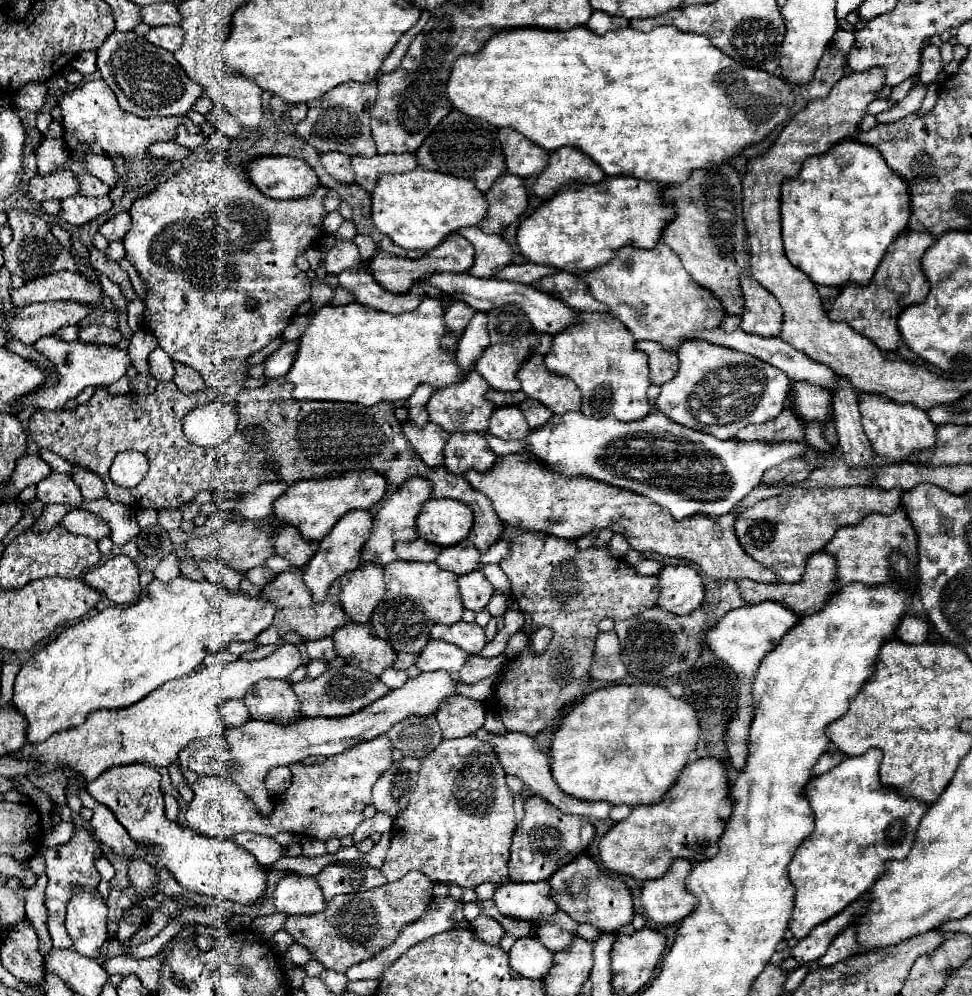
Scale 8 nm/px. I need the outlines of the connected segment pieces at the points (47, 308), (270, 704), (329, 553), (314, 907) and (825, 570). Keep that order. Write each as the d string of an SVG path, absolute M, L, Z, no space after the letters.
M42 302L30 304L26 308L14 308L8 314L12 334L24 342L34 344L42 336L54 334L62 326L78 324L92 312L92 306L78 302Z
M262 680L262 682L258 682L244 696L244 704L250 710L250 716L254 720L262 720L262 722L274 722L280 726L290 726L290 724L298 722L300 718L306 718L304 714L300 714L300 702L296 702L296 694L294 694L288 680Z
M352 510L336 522L332 532L324 540L320 540L320 548L318 548L316 556L304 568L304 582L312 590L314 602L322 602L326 598L326 592L336 578L340 578L342 574L346 574L350 570L356 570L360 566L362 546L368 540L370 530L372 530L372 514L368 510Z
M290 874L282 878L274 890L274 906L278 912L294 914L318 914L324 910L326 900L314 878Z
M816 552L808 558L806 568L804 568L804 576L802 576L800 582L794 582L794 584L780 584L780 582L778 584L762 584L762 582L742 578L738 582L738 590L740 590L740 596L748 604L758 604L758 602L764 602L764 600L772 600L772 602L778 602L778 604L790 608L798 616L814 614L824 606L828 596L834 590L838 590L838 586L836 586L836 560L826 552Z

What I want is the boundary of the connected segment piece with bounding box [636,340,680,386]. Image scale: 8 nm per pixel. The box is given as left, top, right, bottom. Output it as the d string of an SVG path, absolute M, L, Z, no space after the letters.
M636 342L636 346L640 346L642 352L648 354L650 358L650 384L654 386L662 386L664 382L672 380L678 374L678 362L676 362L676 354L664 350L658 342Z

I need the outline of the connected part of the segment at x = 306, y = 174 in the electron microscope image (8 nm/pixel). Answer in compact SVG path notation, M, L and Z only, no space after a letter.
M258 156L246 168L250 180L258 186L258 190L276 200L312 196L320 188L316 172L298 158Z

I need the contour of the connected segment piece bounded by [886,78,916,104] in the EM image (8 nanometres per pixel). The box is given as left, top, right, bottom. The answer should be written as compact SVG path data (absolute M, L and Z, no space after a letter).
M906 78L902 84L892 86L892 92L890 92L890 96L888 96L886 100L888 100L888 102L892 102L892 104L900 102L900 100L908 94L908 90L910 90L914 84L916 84L916 80L914 80L914 78Z

